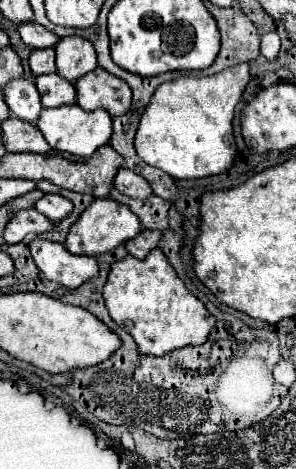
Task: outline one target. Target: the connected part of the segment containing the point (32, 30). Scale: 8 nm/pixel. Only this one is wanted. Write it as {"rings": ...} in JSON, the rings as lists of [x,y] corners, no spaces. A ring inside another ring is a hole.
{"rings":[[[34,22],[22,24],[22,26],[18,26],[18,30],[20,30],[22,40],[30,48],[46,48],[46,46],[54,48],[58,44],[58,40],[60,40],[54,32],[48,32],[46,28],[42,28],[40,24],[34,24]]]}

